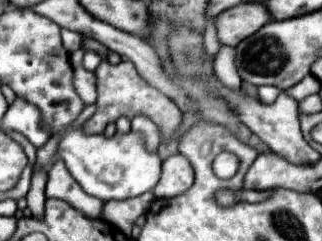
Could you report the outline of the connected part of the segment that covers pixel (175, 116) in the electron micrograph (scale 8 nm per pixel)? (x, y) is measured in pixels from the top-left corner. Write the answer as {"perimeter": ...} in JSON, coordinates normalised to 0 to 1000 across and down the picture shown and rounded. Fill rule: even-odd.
{"perimeter":[[[264,158],[264,183],[258,183],[264,207],[295,207],[320,249],[314,266],[301,274],[295,290],[295,315],[301,315],[301,465],[258,515],[264,548],[283,548],[283,556],[314,556],[326,539],[326,523],[339,506],[357,506],[370,481],[394,481],[394,490],[413,490],[419,473],[457,473],[500,539],[500,564],[531,564],[556,506],[562,506],[562,456],[550,448],[550,432],[537,415],[525,415],[512,390],[500,390],[488,365],[463,357],[419,290],[419,274],[407,257],[370,257],[370,266],[339,266],[332,257],[332,199],[289,166],[289,158]]]}

